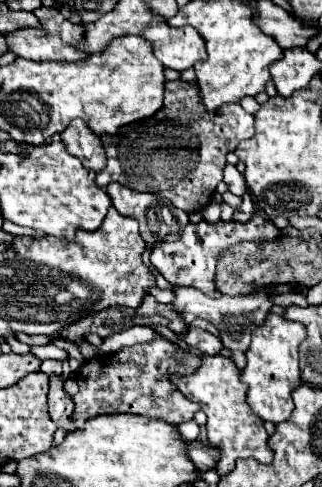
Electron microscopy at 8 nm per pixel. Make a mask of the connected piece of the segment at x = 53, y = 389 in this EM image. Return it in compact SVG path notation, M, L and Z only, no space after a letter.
M51 377L51 381L49 381L49 415L59 429L73 433L73 431L77 431L77 427L73 423L73 401L63 391L61 385L63 385L61 377Z

